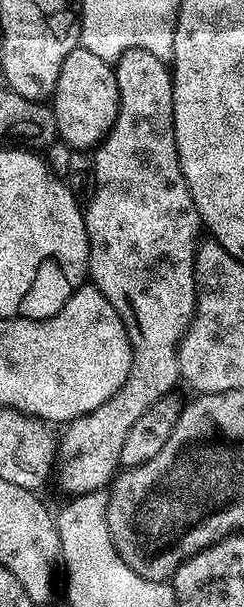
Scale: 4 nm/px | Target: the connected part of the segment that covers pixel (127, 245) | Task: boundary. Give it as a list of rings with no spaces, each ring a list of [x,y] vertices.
[[[131,49],[121,54],[119,60],[114,62],[115,78],[117,79],[117,91],[119,92],[119,110],[117,111],[117,119],[113,123],[113,127],[107,133],[107,138],[100,141],[97,148],[94,150],[95,156],[95,190],[91,193],[91,205],[83,210],[83,218],[85,219],[85,231],[89,239],[89,259],[87,261],[87,277],[90,284],[97,286],[105,295],[105,299],[109,299],[109,303],[113,303],[113,311],[117,311],[117,315],[121,315],[121,323],[125,323],[125,331],[131,340],[131,366],[129,367],[129,375],[125,379],[125,383],[117,391],[117,395],[113,395],[105,403],[101,403],[101,407],[97,407],[95,411],[89,411],[89,415],[79,417],[75,421],[70,422],[66,426],[67,429],[63,433],[63,442],[58,442],[57,457],[58,460],[63,460],[63,466],[58,466],[59,485],[67,492],[67,495],[78,495],[80,493],[91,493],[95,489],[103,489],[116,476],[117,470],[120,468],[119,452],[125,443],[125,435],[129,431],[129,427],[133,427],[133,423],[137,423],[137,419],[141,419],[141,415],[145,415],[145,411],[149,411],[157,402],[164,400],[168,396],[167,393],[175,384],[180,384],[181,376],[179,372],[178,349],[179,341],[183,338],[183,333],[189,328],[191,320],[194,319],[196,307],[196,283],[195,283],[195,251],[201,244],[201,222],[199,220],[199,212],[193,203],[193,195],[189,191],[189,187],[185,183],[185,175],[181,171],[181,163],[177,155],[177,143],[175,142],[175,124],[173,123],[173,83],[171,82],[171,69],[168,62],[162,61],[153,55],[149,50]]]

